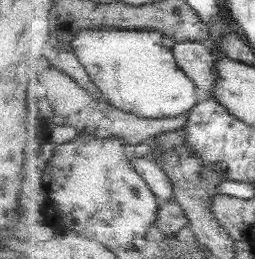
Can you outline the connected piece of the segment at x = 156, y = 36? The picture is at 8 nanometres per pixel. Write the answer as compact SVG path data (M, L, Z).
M147 29L83 30L72 47L105 99L122 111L146 119L165 118L191 112L197 104L197 85L179 68L173 37Z

